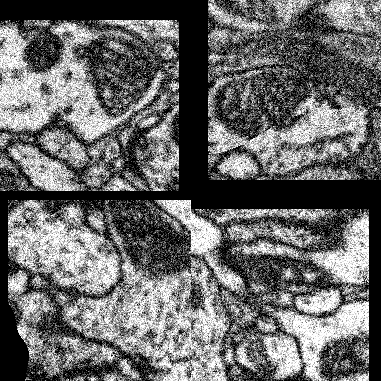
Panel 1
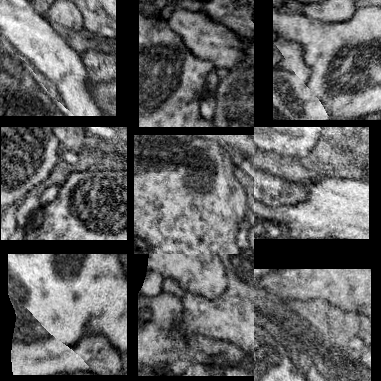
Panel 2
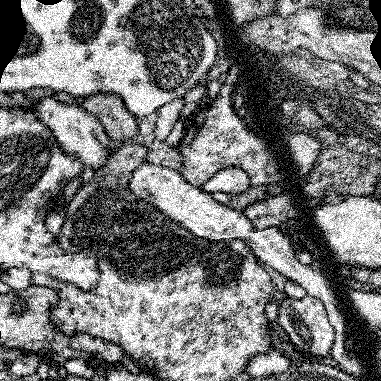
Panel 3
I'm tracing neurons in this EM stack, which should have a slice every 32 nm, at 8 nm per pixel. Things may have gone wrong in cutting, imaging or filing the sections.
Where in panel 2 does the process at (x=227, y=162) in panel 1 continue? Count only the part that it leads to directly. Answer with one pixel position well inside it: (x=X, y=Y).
(x=66, y=12)

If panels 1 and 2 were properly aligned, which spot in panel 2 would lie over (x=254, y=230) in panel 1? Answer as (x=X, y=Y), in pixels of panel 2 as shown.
(x=111, y=67)

